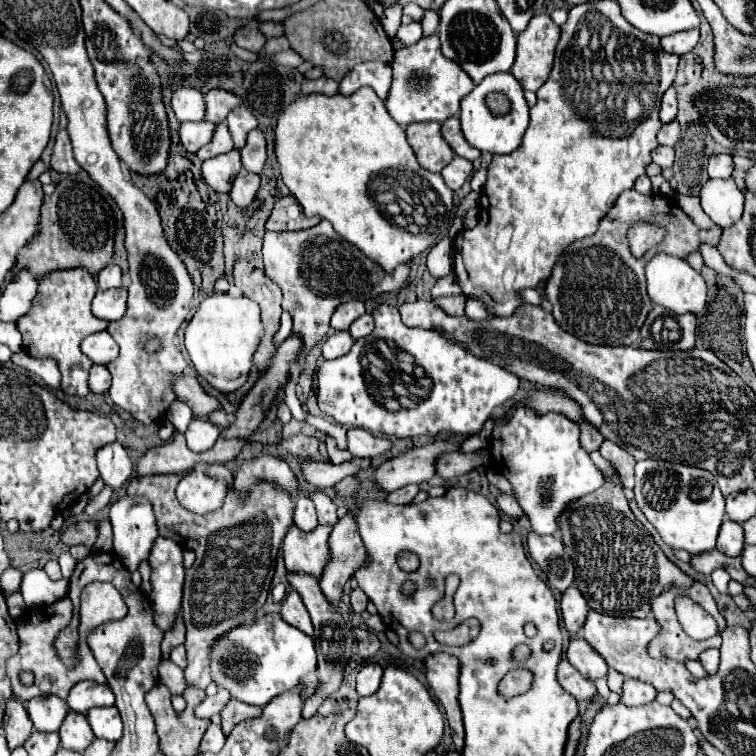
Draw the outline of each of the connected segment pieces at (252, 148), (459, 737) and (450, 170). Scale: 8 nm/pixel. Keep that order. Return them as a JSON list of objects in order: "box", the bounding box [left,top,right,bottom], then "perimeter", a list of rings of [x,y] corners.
[{"box":[240,129,266,173],"perimeter":[[[260,129],[248,133],[246,145],[240,149],[242,153],[242,167],[250,173],[260,173],[266,161],[266,139]]]},{"box":[426,653,464,753],"perimeter":[[[436,653],[426,657],[426,679],[436,695],[436,699],[444,705],[446,717],[452,729],[452,739],[456,751],[460,753],[464,747],[464,725],[460,713],[460,661],[450,653]]]},{"box":[442,157,472,189],"perimeter":[[[454,157],[444,169],[442,169],[442,177],[446,181],[446,185],[450,189],[460,189],[472,175],[472,163],[468,159],[462,157]]]}]

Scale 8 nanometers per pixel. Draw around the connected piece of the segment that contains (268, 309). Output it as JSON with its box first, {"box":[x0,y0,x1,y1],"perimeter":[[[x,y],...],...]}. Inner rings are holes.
{"box":[234,259,280,371],"perimeter":[[[236,259],[234,261],[234,283],[236,287],[250,297],[252,301],[256,301],[262,309],[262,341],[258,343],[258,349],[254,353],[254,363],[258,365],[260,371],[264,371],[268,359],[274,355],[276,347],[272,343],[274,333],[280,327],[280,287],[276,283],[272,283],[264,271],[258,271],[250,261],[246,259]]]}

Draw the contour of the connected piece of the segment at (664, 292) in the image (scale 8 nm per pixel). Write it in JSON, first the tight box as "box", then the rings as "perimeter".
{"box":[646,253,706,313],"perimeter":[[[658,253],[646,265],[646,279],[648,279],[648,295],[654,305],[666,307],[670,313],[702,313],[706,309],[706,283],[698,271],[694,271],[684,259]]]}

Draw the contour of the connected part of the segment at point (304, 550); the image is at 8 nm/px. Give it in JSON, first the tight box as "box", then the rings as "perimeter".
{"box":[282,525,332,577],"perimeter":[[[292,525],[282,541],[282,555],[286,569],[290,573],[306,573],[312,577],[322,577],[322,569],[330,561],[328,549],[330,533],[332,525],[318,525],[310,533],[304,533]]]}

